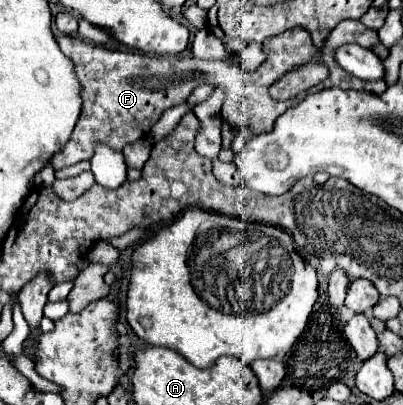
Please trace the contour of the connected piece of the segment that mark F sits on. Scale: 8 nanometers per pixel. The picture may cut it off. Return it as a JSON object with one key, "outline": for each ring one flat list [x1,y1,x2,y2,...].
{"outline":[[300,27,288,29,282,35,268,37,268,41,264,41,264,49,268,49,268,61,264,61,264,65,260,65,256,73,244,73,242,69,236,69,232,61,200,61,194,57,168,59,130,51,114,51,100,45,90,45,84,39,72,35,60,35,58,45,76,65,76,75,82,83,84,107,70,141,60,153,50,159,50,165,54,169,90,159,96,141,104,141,104,145,112,145,112,149,122,149,126,143,142,139,142,133,150,131,164,109,184,103,192,89,202,83,224,89,224,103,220,111,224,121,234,123,238,129,250,127,256,133,270,131,276,117,282,115,288,107,294,107,300,99,296,97,288,101,276,101,268,95,268,87,288,69,294,69,316,55,310,33]]}

